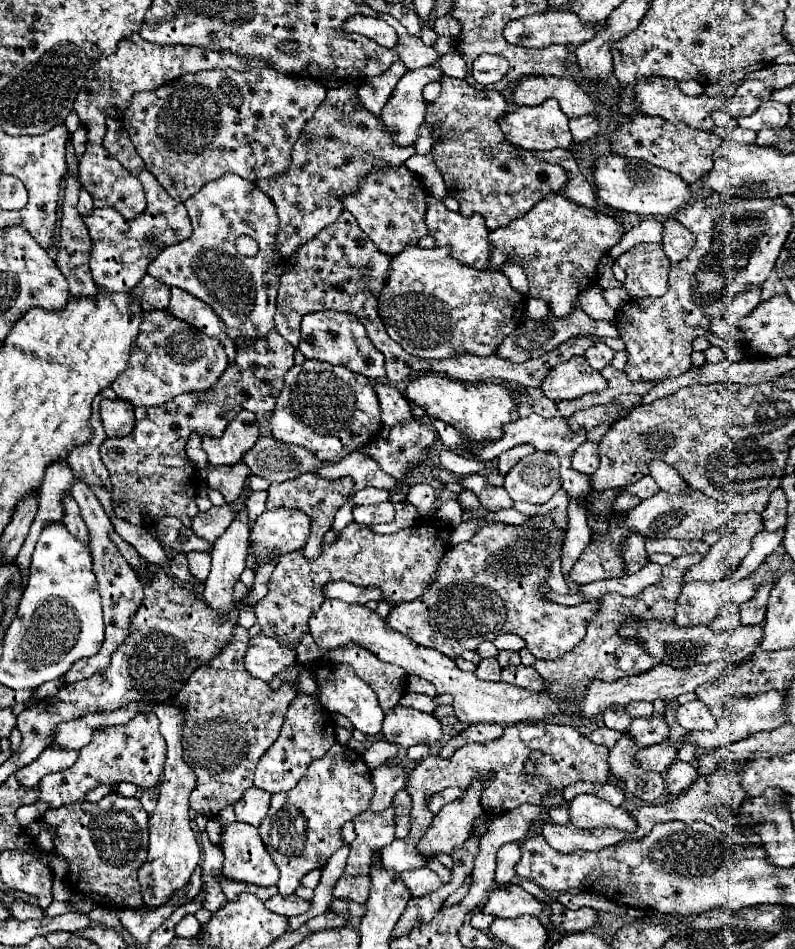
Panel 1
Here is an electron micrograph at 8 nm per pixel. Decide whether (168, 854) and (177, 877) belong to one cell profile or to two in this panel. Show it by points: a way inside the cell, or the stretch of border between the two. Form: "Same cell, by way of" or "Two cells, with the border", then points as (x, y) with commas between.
Same cell, by way of (173, 866)

